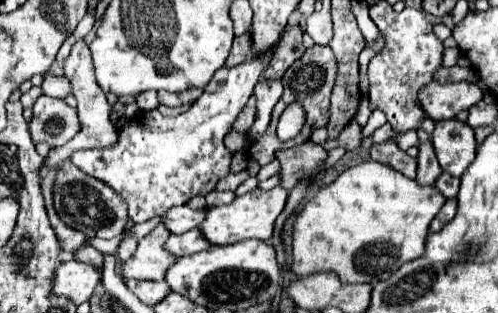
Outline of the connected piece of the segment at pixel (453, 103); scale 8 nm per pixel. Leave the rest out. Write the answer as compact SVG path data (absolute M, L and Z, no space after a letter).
M430 83L422 93L418 93L418 101L422 101L422 109L426 109L426 117L432 121L452 119L458 111L470 109L482 99L482 89L474 83Z

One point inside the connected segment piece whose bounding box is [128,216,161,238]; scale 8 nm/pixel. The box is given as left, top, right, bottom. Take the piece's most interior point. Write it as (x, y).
(140, 230)

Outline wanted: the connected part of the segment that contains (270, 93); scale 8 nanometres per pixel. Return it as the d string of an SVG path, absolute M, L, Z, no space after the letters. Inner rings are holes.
M258 81L258 85L254 87L254 95L258 99L258 115L256 121L252 125L252 129L248 131L248 139L254 141L258 135L264 133L264 129L270 123L270 113L274 109L274 105L278 103L278 99L282 97L282 83L280 81Z

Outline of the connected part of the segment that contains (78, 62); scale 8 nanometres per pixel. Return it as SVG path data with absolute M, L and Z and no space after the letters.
M84 39L76 41L72 45L72 51L68 55L68 59L64 61L64 75L66 79L70 79L72 83L72 93L78 101L78 117L80 117L80 123L82 123L82 131L72 139L68 141L64 147L54 147L50 151L50 155L46 157L44 165L48 169L60 165L64 159L70 157L72 151L76 149L102 149L102 147L110 147L116 143L118 139L118 129L112 125L110 121L110 105L106 101L106 95L102 93L102 89L98 89L98 83L94 79L94 67L92 67L92 57L90 57L90 49L88 49L88 43Z

